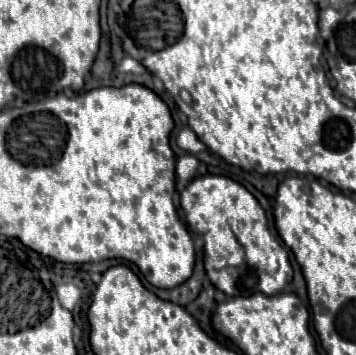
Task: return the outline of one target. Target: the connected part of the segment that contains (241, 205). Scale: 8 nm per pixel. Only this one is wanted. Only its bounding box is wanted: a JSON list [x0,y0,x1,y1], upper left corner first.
[180,175,292,297]

